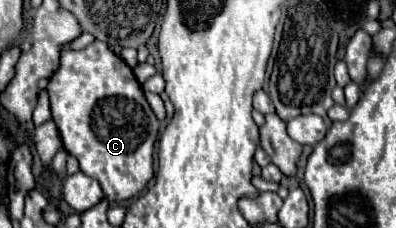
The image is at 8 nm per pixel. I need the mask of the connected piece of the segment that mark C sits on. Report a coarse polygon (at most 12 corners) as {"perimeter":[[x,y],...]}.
{"perimeter":[[108,44],[48,82],[64,150],[110,202],[154,176],[160,122]]}

